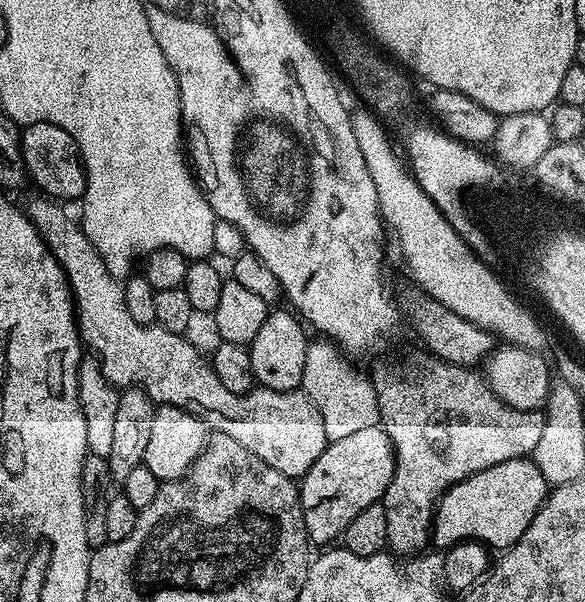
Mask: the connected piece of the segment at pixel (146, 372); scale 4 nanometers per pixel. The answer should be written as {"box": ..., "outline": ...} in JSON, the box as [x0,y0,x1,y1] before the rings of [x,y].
{"box":[25,194,328,478],"outline":[[[35,194],[25,204],[27,217],[39,231],[39,237],[47,244],[55,261],[63,267],[67,282],[71,286],[71,294],[75,302],[75,318],[79,326],[79,334],[84,345],[91,344],[97,354],[99,368],[104,378],[122,390],[139,388],[156,405],[168,404],[177,406],[206,422],[208,429],[233,438],[233,442],[241,442],[249,454],[257,454],[261,462],[273,466],[273,470],[281,470],[281,474],[292,478],[301,478],[321,458],[327,449],[328,439],[325,434],[325,422],[321,422],[321,414],[306,392],[274,392],[268,388],[252,387],[249,392],[234,392],[221,386],[221,378],[211,369],[208,357],[202,356],[186,339],[186,335],[170,332],[160,328],[158,324],[138,324],[133,322],[133,314],[129,314],[129,306],[125,306],[123,284],[115,280],[105,270],[105,262],[101,254],[89,242],[78,223],[71,221],[62,203],[56,202],[42,194]]]}

